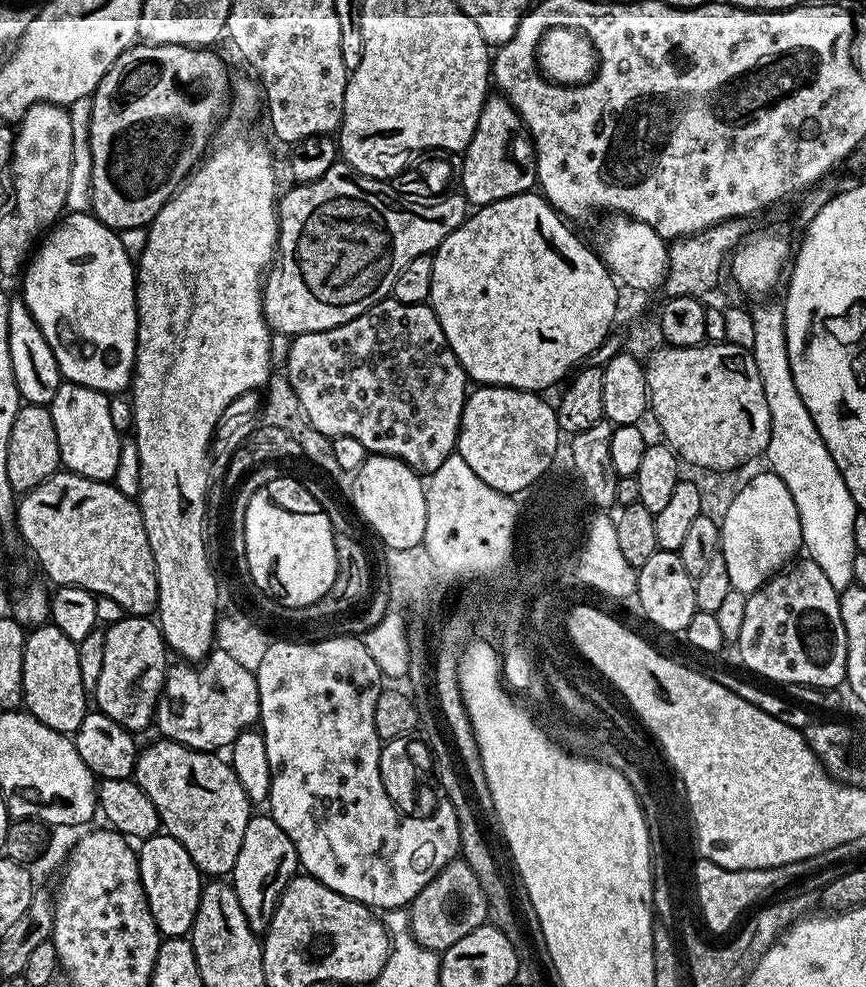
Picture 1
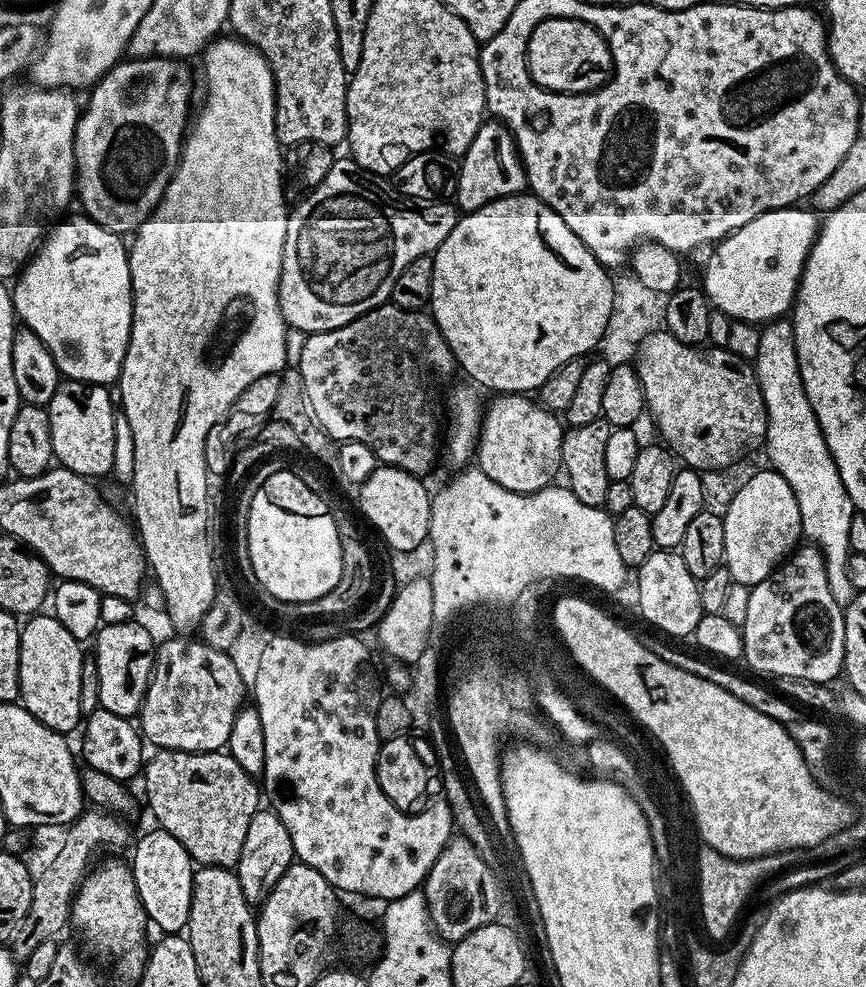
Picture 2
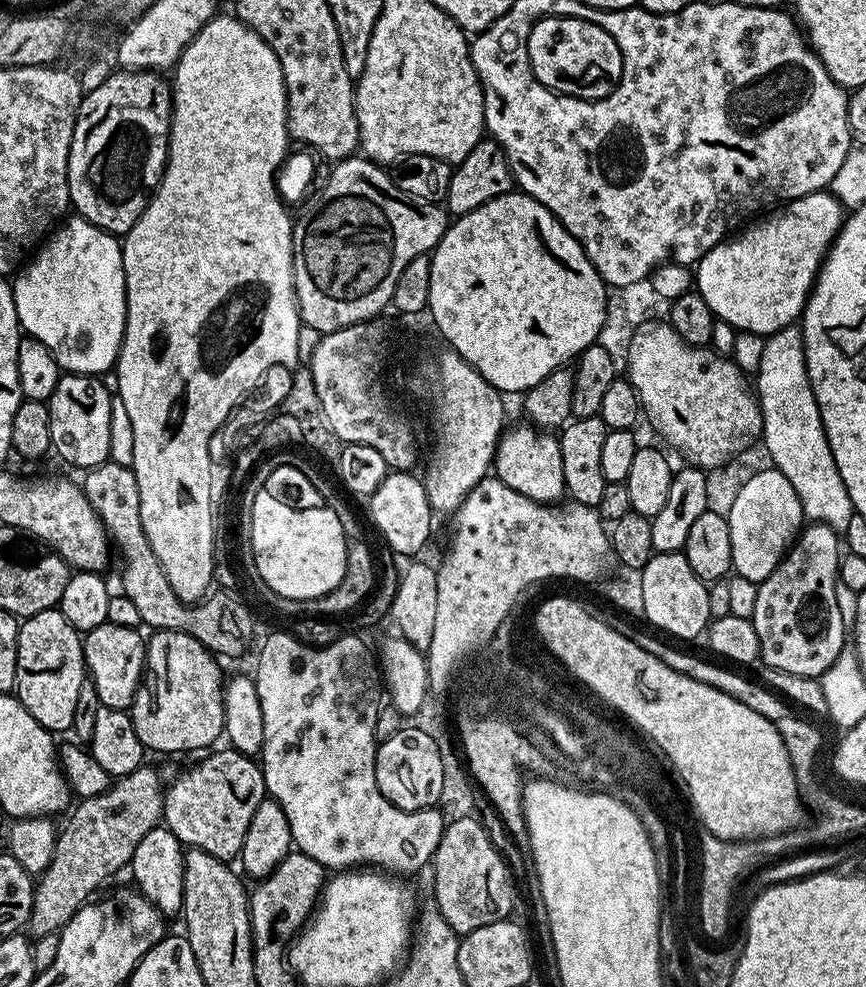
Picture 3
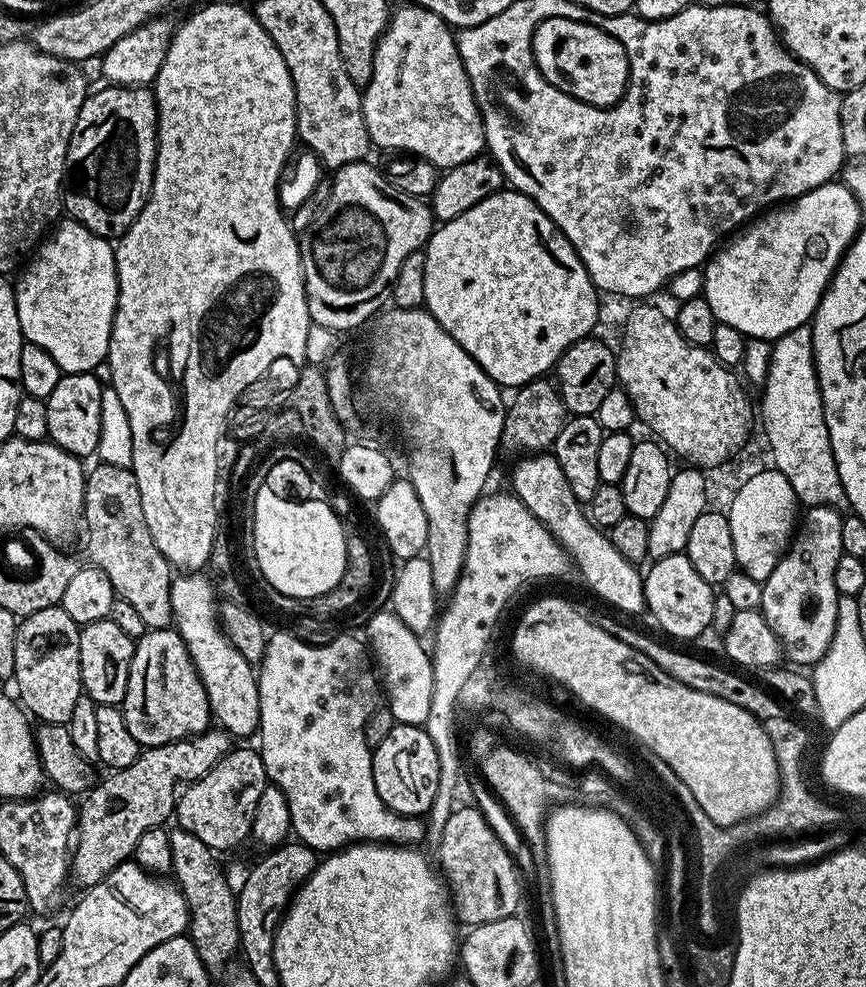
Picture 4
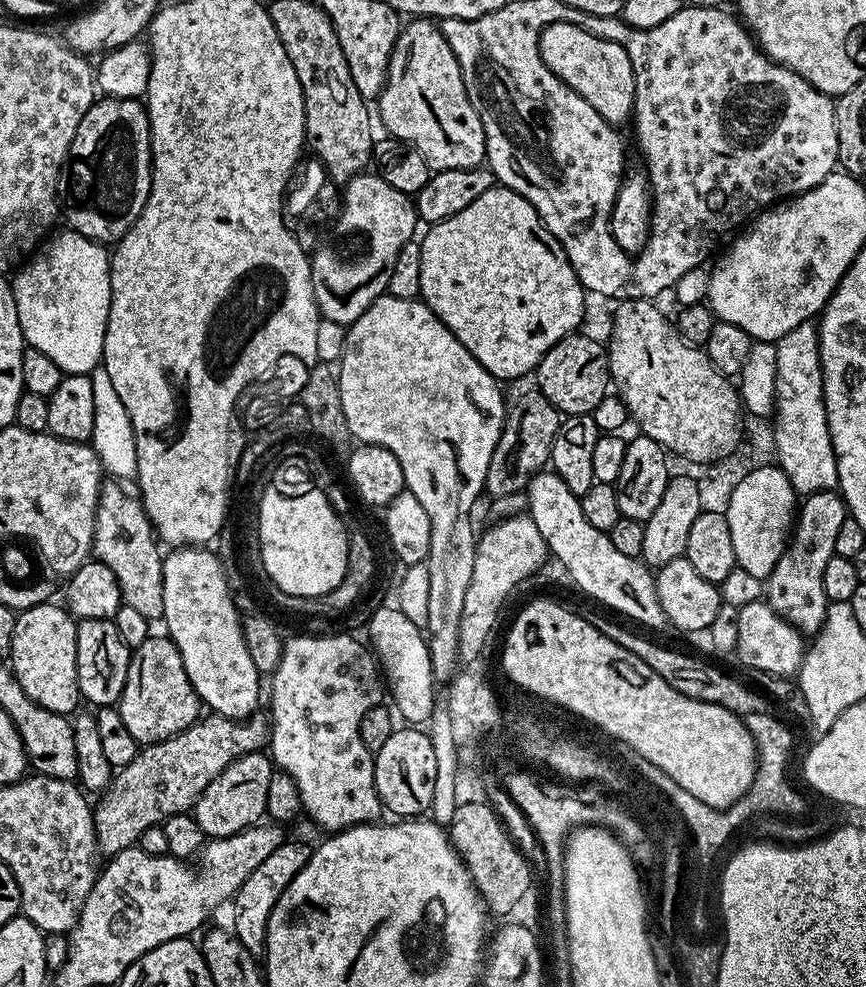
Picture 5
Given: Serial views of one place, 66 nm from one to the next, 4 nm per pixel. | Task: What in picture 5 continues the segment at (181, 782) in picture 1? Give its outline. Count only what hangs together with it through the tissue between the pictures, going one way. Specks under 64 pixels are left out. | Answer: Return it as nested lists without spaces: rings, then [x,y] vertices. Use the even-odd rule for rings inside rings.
[[[263,751],[247,752],[215,776],[194,805],[197,826],[205,837],[221,840],[261,823],[266,816],[266,790],[273,771],[273,761]]]

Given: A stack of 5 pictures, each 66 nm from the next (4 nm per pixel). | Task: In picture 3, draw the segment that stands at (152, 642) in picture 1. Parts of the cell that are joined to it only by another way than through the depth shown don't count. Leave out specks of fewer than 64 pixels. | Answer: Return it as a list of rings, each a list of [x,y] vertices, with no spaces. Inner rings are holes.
[[[106,623],[90,630],[83,637],[84,667],[94,690],[98,690],[98,698],[103,707],[131,709],[132,699],[140,689],[144,674],[146,640],[140,634],[134,628]]]

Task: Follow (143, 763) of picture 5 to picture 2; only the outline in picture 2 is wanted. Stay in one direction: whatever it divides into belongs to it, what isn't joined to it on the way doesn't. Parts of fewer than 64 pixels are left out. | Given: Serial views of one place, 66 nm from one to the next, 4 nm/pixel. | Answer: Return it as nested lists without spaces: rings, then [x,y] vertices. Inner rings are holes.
[[[85,810],[79,818],[67,825],[65,832],[68,833],[65,834],[60,849],[53,854],[52,861],[40,873],[35,873],[30,894],[30,910],[12,935],[10,951],[17,961],[23,962],[30,958],[30,953],[42,942],[56,940],[59,932],[64,927],[69,927],[72,899],[76,897],[80,883],[94,864],[92,852],[100,852],[103,848],[129,847],[128,828],[120,820],[123,819],[119,815],[105,810]]]

